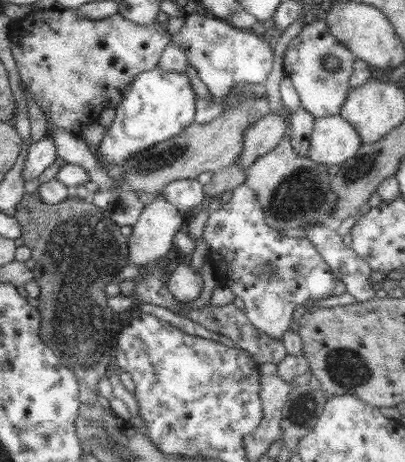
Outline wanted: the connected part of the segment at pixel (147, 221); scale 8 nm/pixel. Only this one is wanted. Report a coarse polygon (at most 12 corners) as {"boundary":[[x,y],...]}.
{"boundary":[[160,194],[127,238],[129,263],[172,249],[186,216]]}

